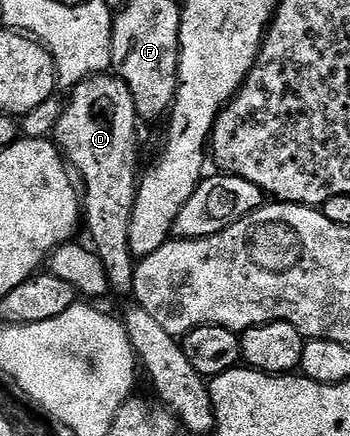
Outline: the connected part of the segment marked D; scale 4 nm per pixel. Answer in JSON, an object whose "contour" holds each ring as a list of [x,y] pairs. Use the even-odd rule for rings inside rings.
{"contour":[[[106,73],[88,78],[81,84],[72,88],[71,99],[68,98],[63,108],[58,127],[55,128],[54,138],[67,163],[85,178],[85,191],[81,195],[81,209],[85,229],[91,235],[91,242],[96,253],[102,260],[107,275],[107,283],[110,294],[121,299],[128,300],[135,292],[135,258],[129,247],[129,223],[133,203],[136,200],[136,191],[139,182],[139,153],[137,151],[137,123],[139,116],[136,111],[135,100],[125,82],[118,76]]]}

